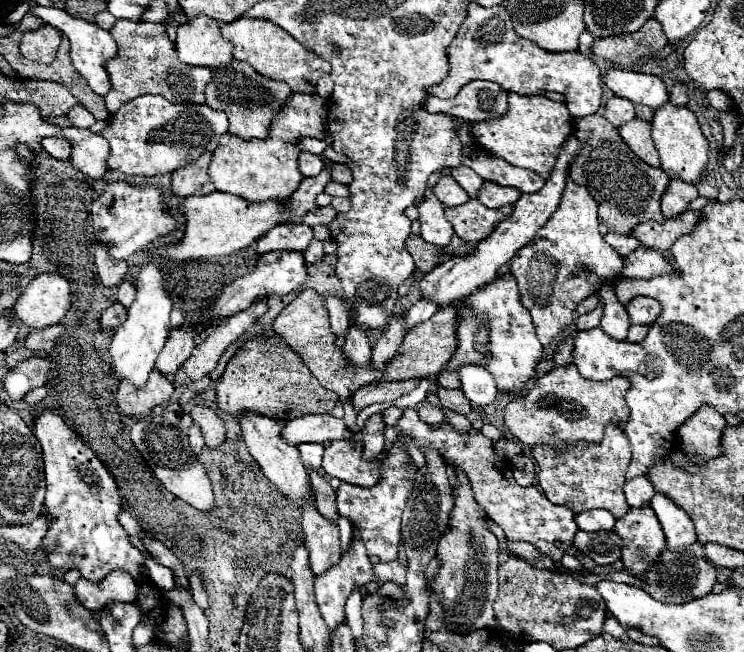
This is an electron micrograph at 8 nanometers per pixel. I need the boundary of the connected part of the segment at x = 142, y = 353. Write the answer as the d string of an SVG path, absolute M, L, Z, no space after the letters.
M147 263L141 267L135 287L137 287L137 295L129 307L129 317L117 327L117 333L109 349L113 357L111 383L117 385L121 381L131 381L135 387L143 387L147 383L149 373L155 367L155 359L159 351L163 349L169 337L169 313L173 303L163 281L163 271L155 263Z

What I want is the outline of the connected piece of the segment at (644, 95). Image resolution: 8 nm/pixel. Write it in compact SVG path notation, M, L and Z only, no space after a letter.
M609 69L605 73L603 83L617 97L625 97L633 103L641 103L651 109L659 109L665 101L669 101L669 93L665 89L665 83L657 75L645 75L645 73L623 71L623 69Z

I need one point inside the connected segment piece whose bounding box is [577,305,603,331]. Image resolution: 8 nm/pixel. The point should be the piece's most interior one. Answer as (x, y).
(589, 320)

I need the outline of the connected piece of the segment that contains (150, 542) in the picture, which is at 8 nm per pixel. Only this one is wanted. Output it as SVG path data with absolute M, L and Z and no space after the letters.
M145 537L145 549L147 549L151 555L155 555L155 559L157 559L161 565L167 565L167 567L171 569L171 567L175 567L175 563L179 563L179 571L183 571L181 561L179 561L179 559L173 555L173 551L167 549L163 543L159 543L159 541L151 539L151 537Z

